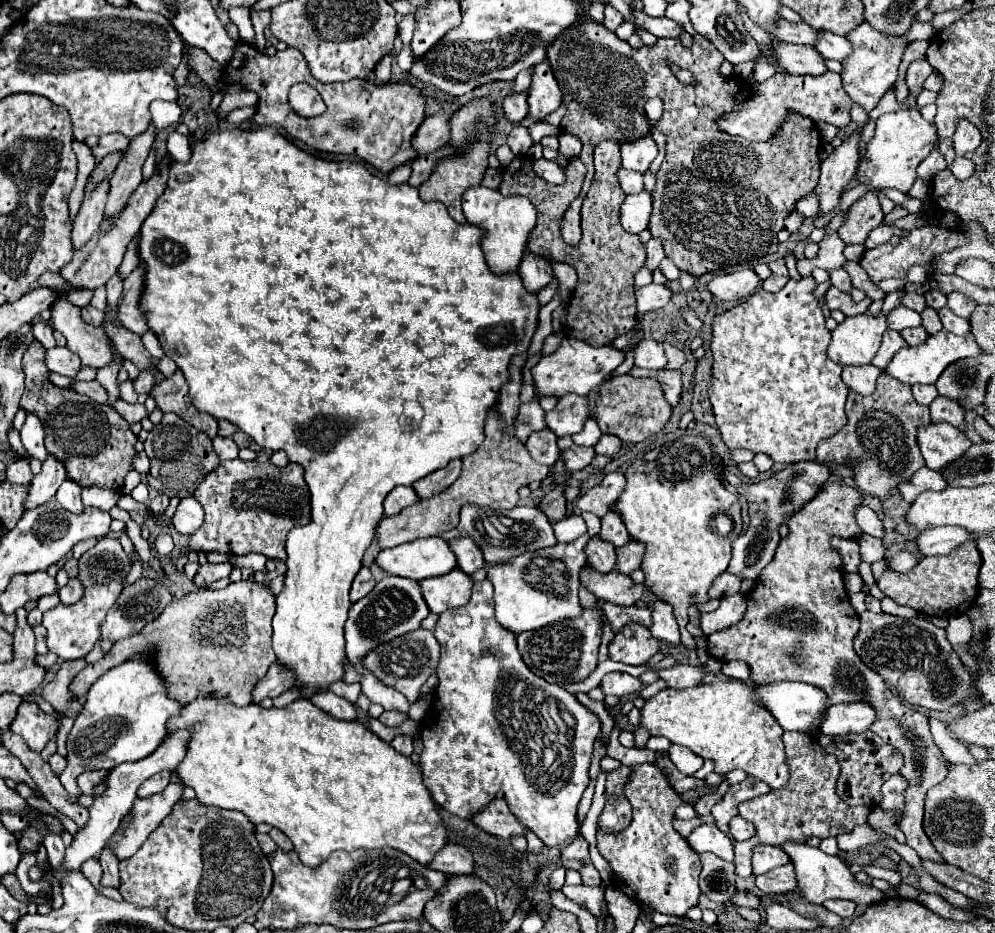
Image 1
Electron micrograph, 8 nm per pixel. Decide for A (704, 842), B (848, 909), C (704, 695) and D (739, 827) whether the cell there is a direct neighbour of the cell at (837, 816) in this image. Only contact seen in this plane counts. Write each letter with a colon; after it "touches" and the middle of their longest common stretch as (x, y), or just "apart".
A: touches (733, 851)
B: apart
C: touches (786, 764)
D: touches (751, 823)

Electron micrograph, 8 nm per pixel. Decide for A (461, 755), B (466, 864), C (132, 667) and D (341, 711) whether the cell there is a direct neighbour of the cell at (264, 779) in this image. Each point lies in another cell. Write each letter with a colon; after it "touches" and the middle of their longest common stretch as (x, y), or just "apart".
A: touches (426, 787)
B: touches (435, 854)
C: touches (170, 717)
D: touches (328, 712)

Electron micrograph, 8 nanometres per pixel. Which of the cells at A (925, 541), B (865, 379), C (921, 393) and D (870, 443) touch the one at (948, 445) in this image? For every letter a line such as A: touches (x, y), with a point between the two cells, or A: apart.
A: apart
B: apart
C: apart
D: touches (917, 442)

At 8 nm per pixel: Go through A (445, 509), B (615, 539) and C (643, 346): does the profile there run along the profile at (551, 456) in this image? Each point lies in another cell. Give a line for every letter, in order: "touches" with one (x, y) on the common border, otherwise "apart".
A: touches (532, 457)
B: apart
C: apart

